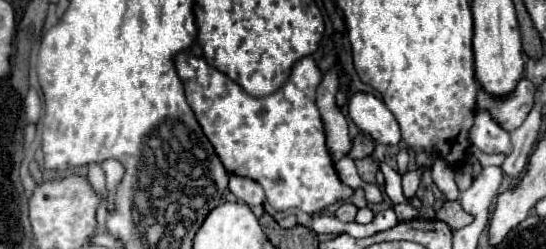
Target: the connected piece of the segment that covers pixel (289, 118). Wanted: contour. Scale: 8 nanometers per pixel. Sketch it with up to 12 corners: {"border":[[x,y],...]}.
{"border":[[310,55],[250,97],[202,57],[174,65],[226,171],[274,209],[352,197],[328,157]]}

